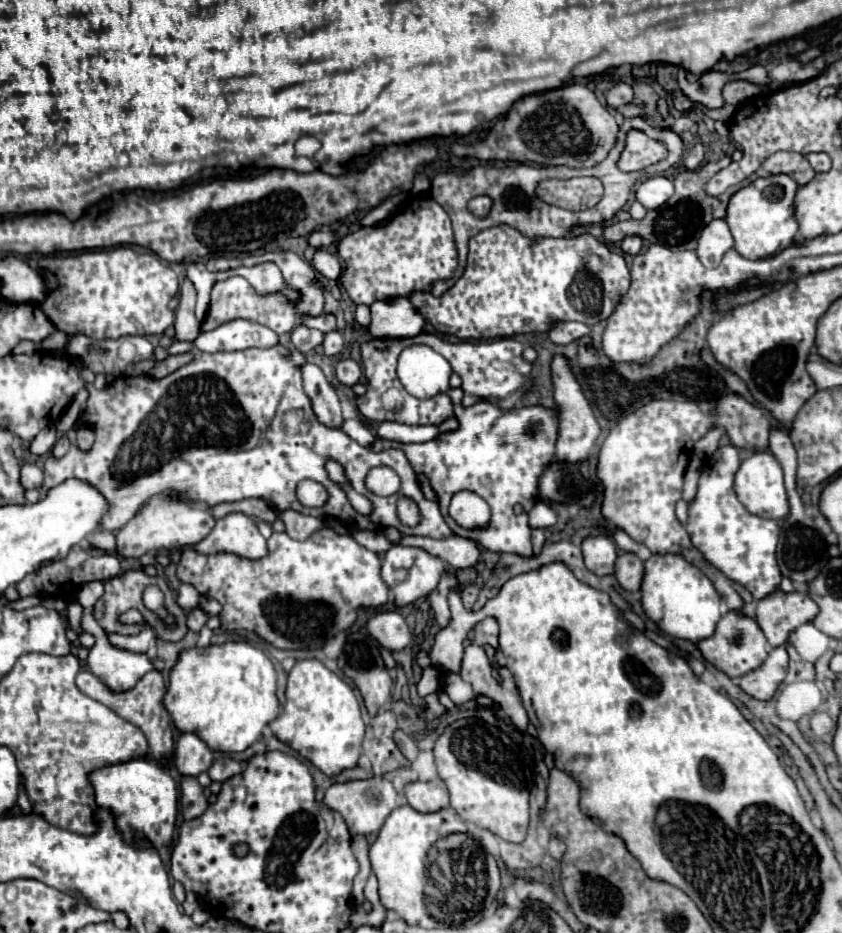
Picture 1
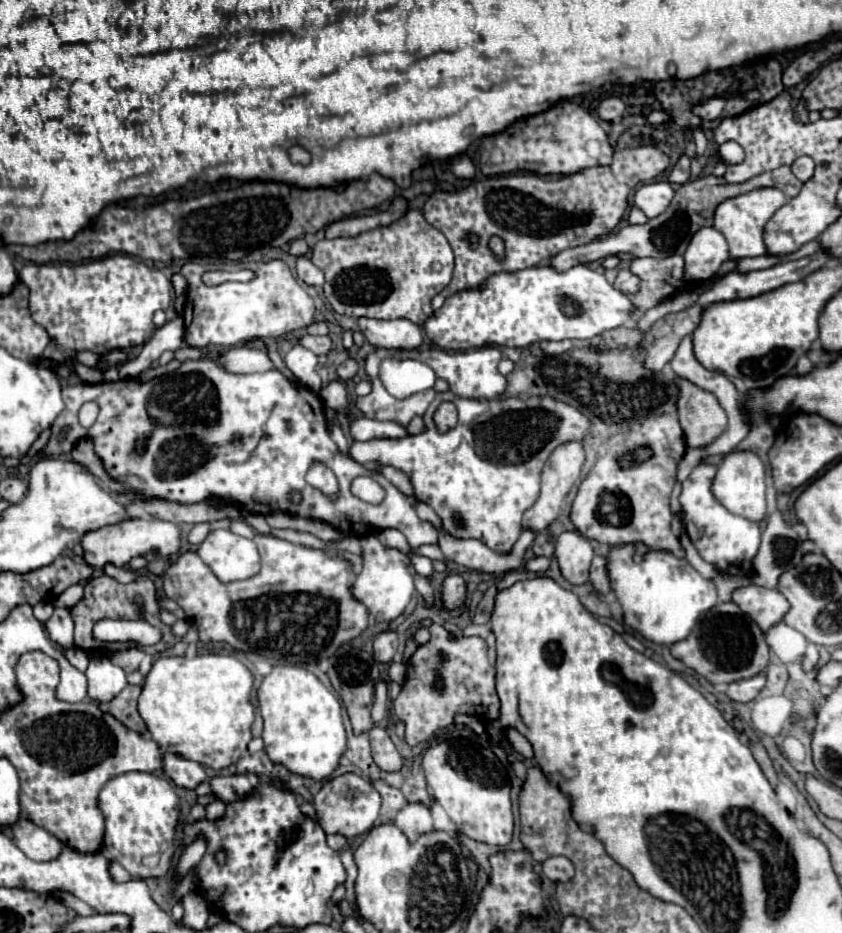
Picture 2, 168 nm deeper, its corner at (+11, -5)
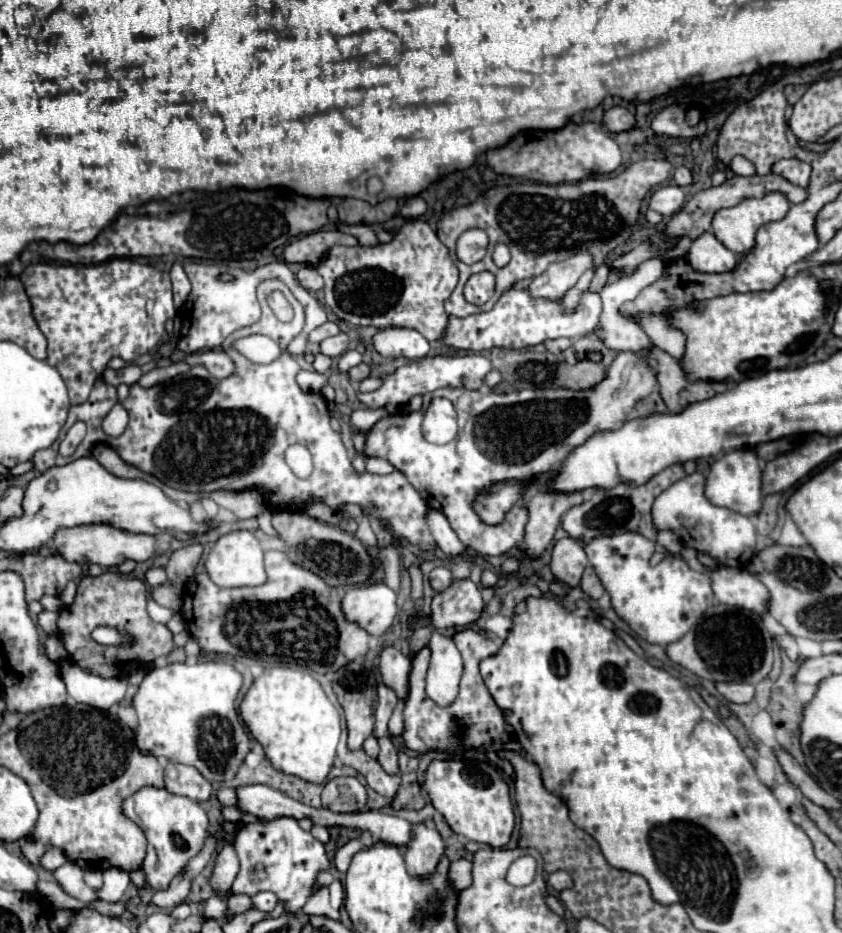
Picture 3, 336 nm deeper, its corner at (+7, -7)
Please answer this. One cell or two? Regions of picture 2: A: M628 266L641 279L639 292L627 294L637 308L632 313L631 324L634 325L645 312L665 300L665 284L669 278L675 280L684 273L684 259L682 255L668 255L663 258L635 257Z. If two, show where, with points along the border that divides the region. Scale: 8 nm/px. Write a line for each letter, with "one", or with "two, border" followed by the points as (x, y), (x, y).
A: one

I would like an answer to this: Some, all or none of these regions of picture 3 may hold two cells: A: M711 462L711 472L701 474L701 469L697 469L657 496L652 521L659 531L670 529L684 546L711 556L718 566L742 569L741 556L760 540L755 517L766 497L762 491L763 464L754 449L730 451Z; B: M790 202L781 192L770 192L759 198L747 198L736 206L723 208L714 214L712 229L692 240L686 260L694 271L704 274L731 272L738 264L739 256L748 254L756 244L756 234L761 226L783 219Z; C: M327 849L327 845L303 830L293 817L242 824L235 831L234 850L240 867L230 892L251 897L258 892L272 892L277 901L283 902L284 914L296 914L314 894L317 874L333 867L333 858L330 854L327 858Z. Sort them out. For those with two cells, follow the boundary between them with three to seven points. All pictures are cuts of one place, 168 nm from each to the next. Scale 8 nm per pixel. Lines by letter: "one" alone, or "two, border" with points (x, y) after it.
A: two, border (706, 474), (704, 495), (712, 503), (754, 518)
B: two, border (711, 230), (722, 243), (738, 256)
C: one

